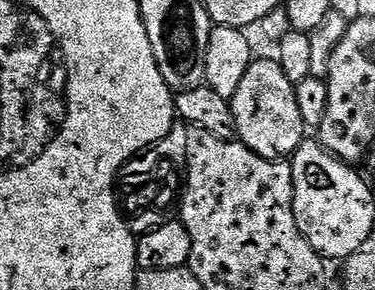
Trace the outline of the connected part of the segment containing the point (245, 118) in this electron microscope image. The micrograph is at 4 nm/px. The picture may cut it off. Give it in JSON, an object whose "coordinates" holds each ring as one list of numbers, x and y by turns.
{"coordinates":[[276,59,251,60,240,87,236,87,236,95,229,98,229,103,238,132,237,140,256,155,286,159,307,140,308,130,300,115,300,103,296,101,296,86,288,79,288,75,284,75]]}

